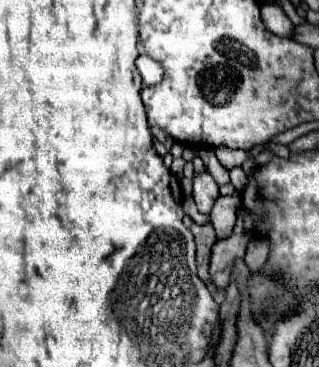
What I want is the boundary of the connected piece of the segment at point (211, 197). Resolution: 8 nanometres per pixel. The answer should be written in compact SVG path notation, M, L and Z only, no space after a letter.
M199 173L193 177L193 199L199 212L208 215L217 197L219 197L219 185L209 173Z

